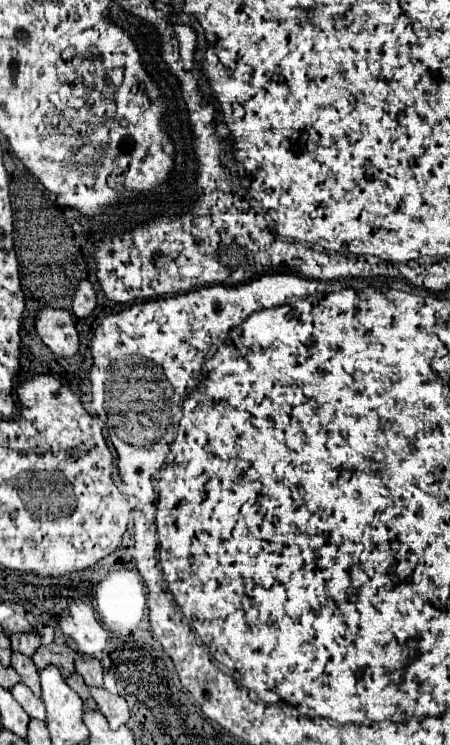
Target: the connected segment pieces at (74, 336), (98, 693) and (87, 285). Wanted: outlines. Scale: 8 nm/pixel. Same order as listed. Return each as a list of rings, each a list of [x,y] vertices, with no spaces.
[[[43,308],[35,322],[37,334],[51,348],[53,354],[71,358],[79,354],[79,332],[75,328],[73,316],[67,310]]]
[[[91,686],[89,690],[91,690],[91,696],[95,698],[99,710],[105,712],[111,728],[119,728],[121,724],[129,722],[129,708],[127,708],[127,702],[123,696],[111,694],[101,686]]]
[[[83,280],[73,298],[73,312],[77,318],[87,320],[97,308],[97,290],[89,280]]]

